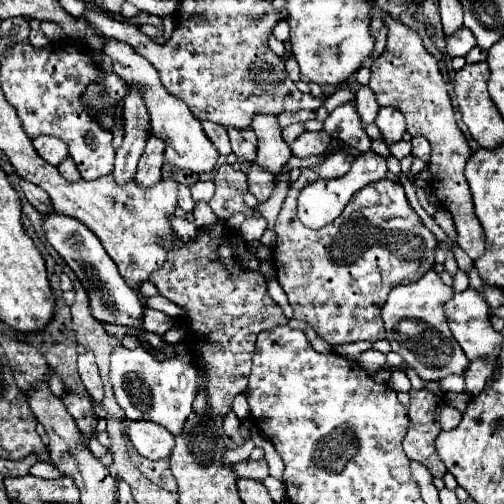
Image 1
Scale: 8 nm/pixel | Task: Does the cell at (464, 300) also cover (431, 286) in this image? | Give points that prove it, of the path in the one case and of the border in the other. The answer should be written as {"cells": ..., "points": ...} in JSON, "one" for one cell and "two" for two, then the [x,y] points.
{"cells":"two","points":[[454,292],[451,300],[445,303],[445,315],[453,337],[455,337],[456,342],[459,342],[461,349],[463,349],[470,362]]}

